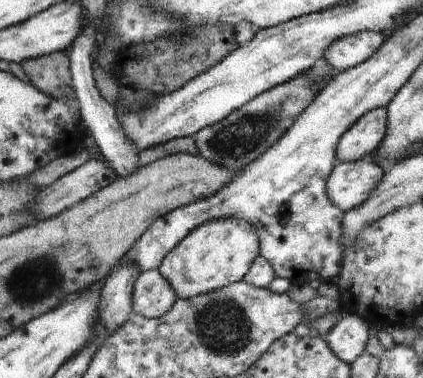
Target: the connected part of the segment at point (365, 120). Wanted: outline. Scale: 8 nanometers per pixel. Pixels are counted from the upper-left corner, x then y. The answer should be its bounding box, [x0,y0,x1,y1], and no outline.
[336,109,387,162]

